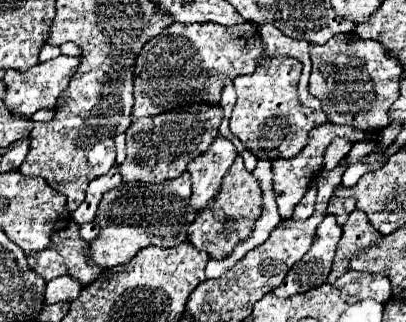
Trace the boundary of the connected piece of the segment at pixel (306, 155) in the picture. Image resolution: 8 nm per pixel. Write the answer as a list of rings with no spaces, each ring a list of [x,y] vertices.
[[[324,122],[322,126],[316,126],[310,136],[308,136],[308,144],[302,148],[300,154],[296,154],[294,158],[276,158],[272,160],[272,178],[274,178],[274,194],[276,194],[276,202],[278,202],[278,212],[282,218],[290,218],[294,212],[294,206],[302,200],[302,196],[306,194],[308,186],[314,182],[314,178],[318,178],[318,174],[324,170],[324,152],[328,148],[328,144],[334,138],[346,138],[350,142],[358,142],[358,140],[368,140],[380,136],[380,130],[360,130],[354,126],[338,126],[338,124],[330,124]]]

